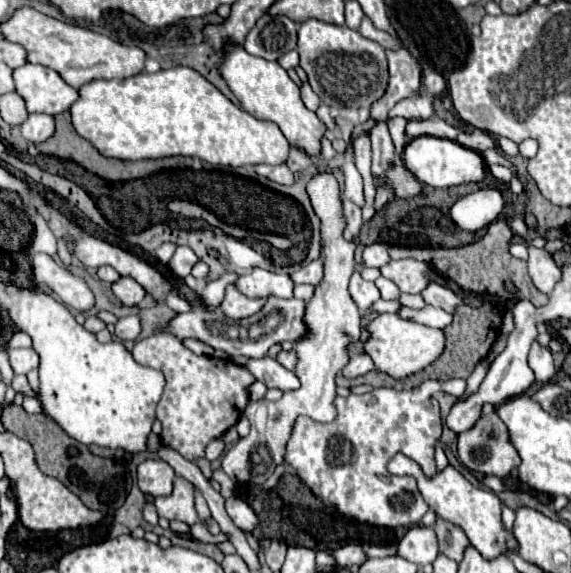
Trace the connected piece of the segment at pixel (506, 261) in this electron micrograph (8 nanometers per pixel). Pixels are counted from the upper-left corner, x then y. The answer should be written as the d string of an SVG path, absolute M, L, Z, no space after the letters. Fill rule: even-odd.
M500 218L500 220L494 220L488 226L484 238L474 242L474 244L468 244L468 246L462 246L462 248L400 248L400 246L394 246L394 248L390 248L390 256L392 258L410 256L410 258L416 258L416 260L426 260L426 262L430 262L430 266L434 270L448 276L452 282L456 282L466 292L476 292L476 294L488 292L490 296L506 298L506 300L512 300L512 298L530 300L534 306L548 304L548 296L532 284L528 270L526 270L526 262L510 256L510 252L508 252L510 238L512 238L512 230L510 230L506 218ZM504 280L512 280L518 286L516 296L506 292Z

